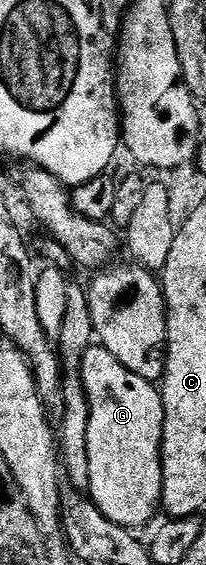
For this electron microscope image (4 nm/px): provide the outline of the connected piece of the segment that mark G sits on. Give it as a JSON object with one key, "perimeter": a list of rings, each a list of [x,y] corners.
{"perimeter":[[[102,346],[85,349],[78,363],[78,375],[89,406],[89,425],[86,426],[86,457],[89,458],[87,495],[112,523],[137,530],[158,512],[160,501],[160,435],[164,429],[164,408],[160,405],[157,385],[138,378]]]}

